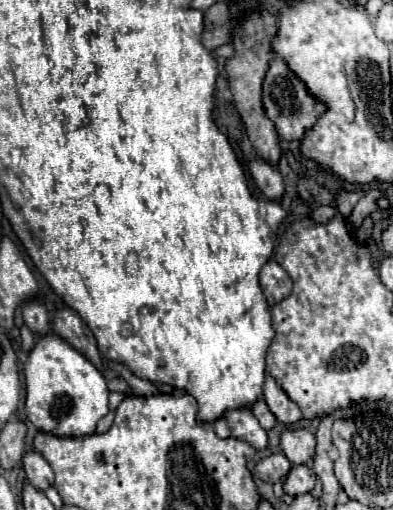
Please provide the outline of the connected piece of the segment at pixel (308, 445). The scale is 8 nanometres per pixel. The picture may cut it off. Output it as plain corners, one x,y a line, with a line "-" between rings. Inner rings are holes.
311,427
285,429
279,437
279,445
291,463
309,463
315,453
315,435

